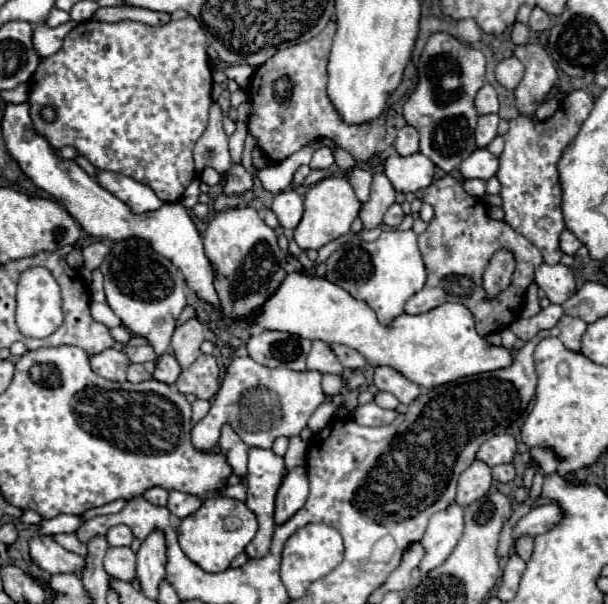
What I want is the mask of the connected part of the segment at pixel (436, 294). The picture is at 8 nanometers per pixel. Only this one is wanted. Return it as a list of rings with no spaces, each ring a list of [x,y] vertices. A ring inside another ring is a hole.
[[[446,174],[444,178],[428,186],[424,190],[422,200],[432,204],[436,210],[434,220],[418,236],[418,246],[420,246],[420,252],[426,264],[428,280],[424,288],[406,302],[404,312],[424,314],[440,304],[458,302],[458,304],[464,304],[474,314],[476,330],[480,336],[506,330],[520,316],[524,292],[534,282],[534,270],[542,264],[540,250],[534,244],[530,244],[524,236],[514,232],[506,222],[490,218],[486,204],[480,198],[470,196],[462,188],[462,180],[454,178],[452,174]],[[500,248],[514,252],[516,272],[514,272],[510,288],[506,288],[498,298],[486,300],[486,292],[482,288],[482,272],[488,266],[490,256]]]

